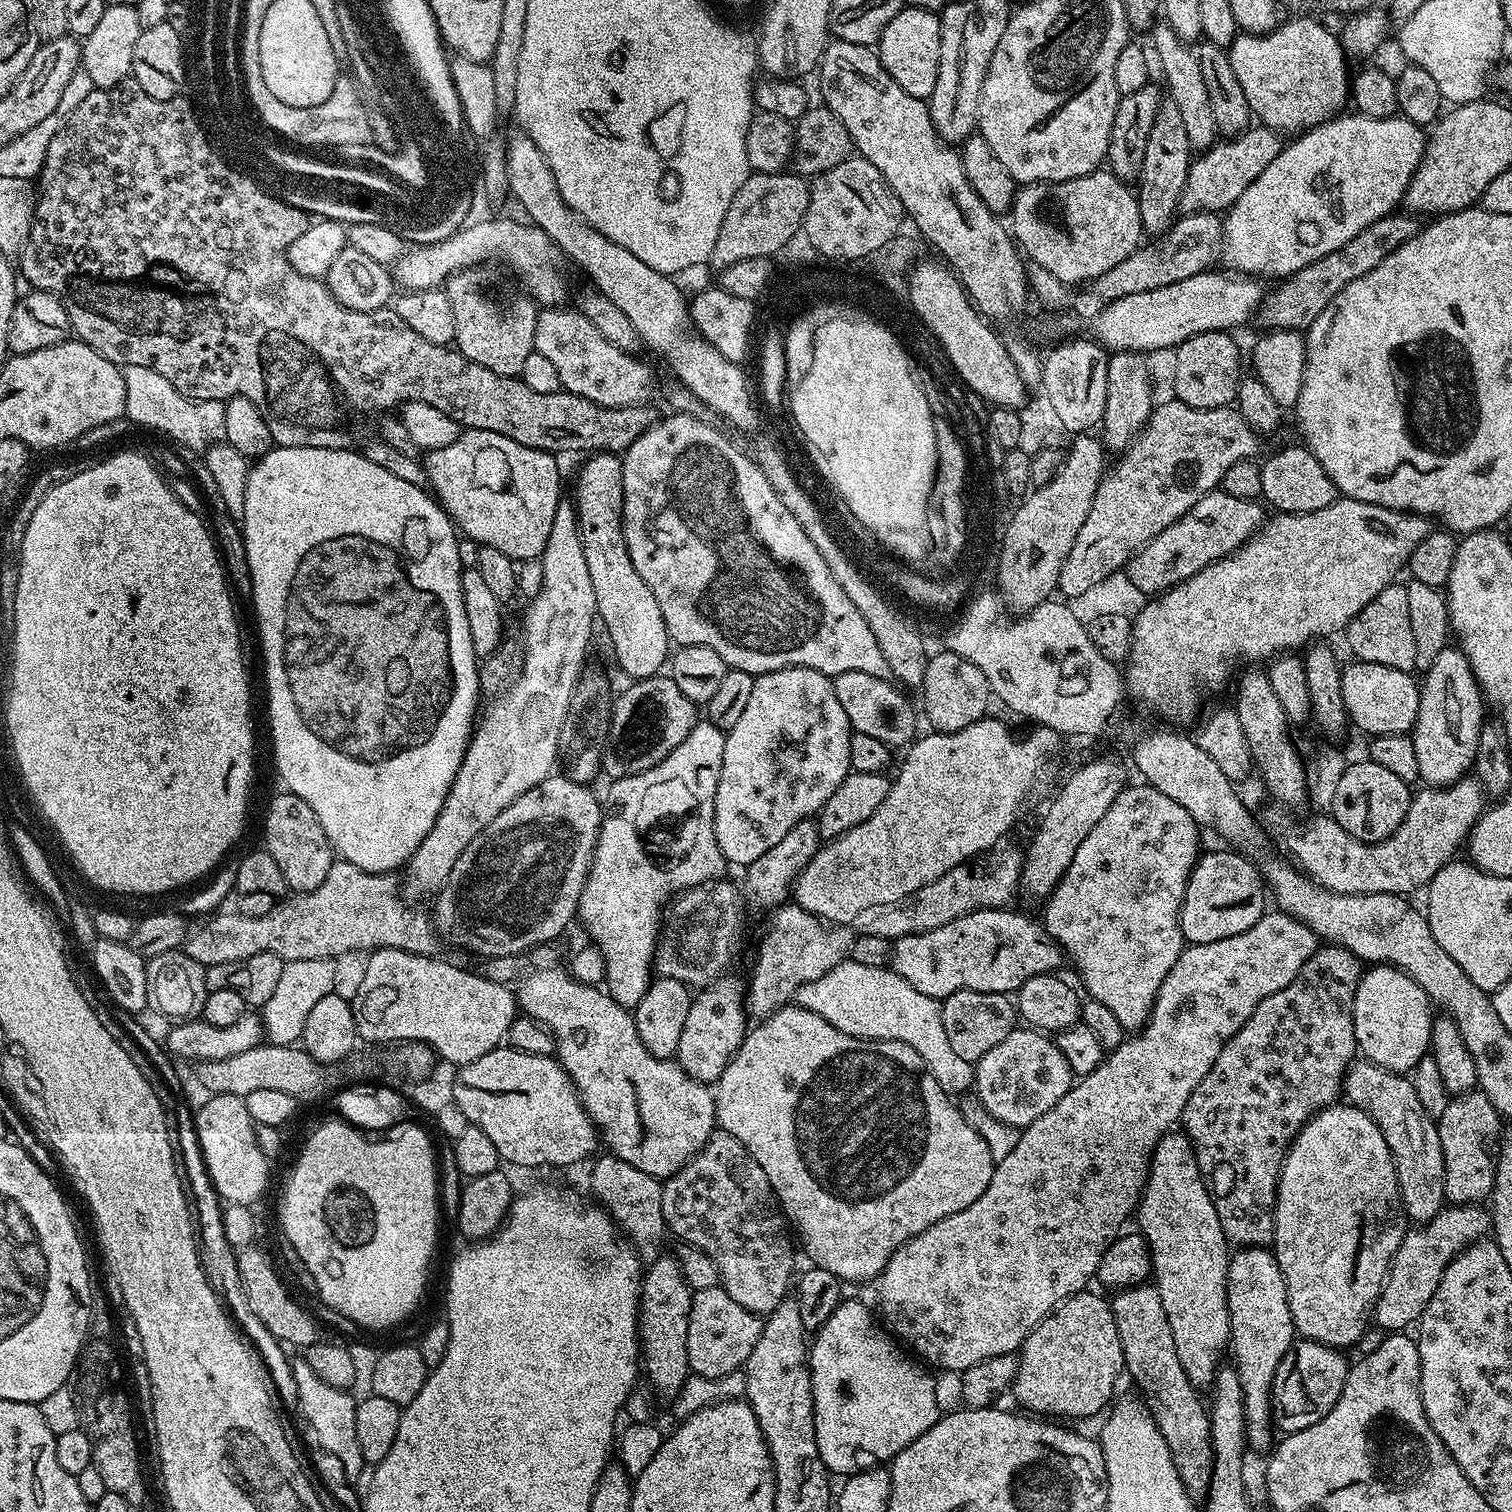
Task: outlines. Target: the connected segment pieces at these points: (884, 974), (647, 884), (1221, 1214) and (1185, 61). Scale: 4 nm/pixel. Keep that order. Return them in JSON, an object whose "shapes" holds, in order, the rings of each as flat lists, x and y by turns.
{"shapes":[[[845,958,822,978,798,986,794,997,800,1007,826,1018,830,1026,862,1040,897,1040,914,1046,922,1062,934,1074,938,1086,949,1094,964,1092,976,1083,973,1061,964,1060,950,1046,946,1026,942,1026,941,1001,914,990,906,978,892,971,891,967,875,968]],[[706,718,701,719,694,730,686,734,686,742,682,742,682,746,674,746,674,750,666,754,658,766,611,781,612,789,608,792,608,804,606,800,602,812,592,865,576,907,576,915,578,924,588,931,592,939,589,941,602,954,603,983,608,995,629,1010,639,1005,654,979,656,946,662,935,662,909,669,903,670,897,685,888,693,888,725,875,726,861,722,850,718,850,718,838,714,834,714,798,718,778,722,774,724,738,725,733,718,726]],[[1343,946,1317,947,1316,952,1302,966,1302,970,1298,970,1294,982,1290,982,1290,986,1278,990,1278,994,1270,994,1266,997,1258,1006,1258,1010,1254,1010,1254,1014,1250,1014,1250,1018,1244,1023,1242,1030,1238,1030,1238,1034,1234,1034,1234,1038,1230,1038,1226,1042,1226,1046,1222,1046,1222,1054,1218,1054,1214,1066,1210,1066,1210,1074,1206,1074,1206,1078,1202,1078,1202,1082,1198,1082,1198,1086,1194,1086,1194,1094,1190,1094,1190,1102,1186,1102,1186,1110,1182,1117,1182,1131,1192,1141,1192,1149,1200,1167,1200,1175,1204,1177,1204,1182,1212,1194,1214,1210,1218,1210,1218,1222,1222,1222,1222,1234,1227,1238,1229,1245,1235,1246,1237,1249,1262,1248,1272,1244,1276,1187,1280,1181,1280,1168,1284,1164,1284,1155,1287,1154,1292,1139,1299,1134,1302,1126,1310,1117,1324,1108,1332,1107,1341,1099,1344,1091,1344,1075,1348,1073,1348,1067,1358,1056,1352,1011,1354,1010,1354,994,1361,975,1362,962,1347,948]],[[1163,22,1157,23,1155,27,1151,29,1150,37,1152,36,1152,48,1151,51,1154,53,1156,51,1156,56,1160,59,1160,72,1164,75,1164,84,1163,87,1166,89,1166,96,1167,99,1172,100,1174,102,1174,106,1178,106,1178,111,1181,114,1181,117,1184,121,1184,125,1186,126,1186,142,1190,144,1192,147,1193,153,1199,154,1201,152,1206,151,1208,148,1211,148,1213,144,1217,143,1218,140,1218,133,1216,131,1216,123,1214,122,1214,113,1210,111,1210,97,1208,91,1206,91,1206,81,1202,78,1202,66,1198,66,1198,58,1196,57,1196,52,1194,51,1193,45,1187,44,1182,38,1178,38,1178,34,1174,34,1174,30,1171,28,1170,25,1165,24]]]}

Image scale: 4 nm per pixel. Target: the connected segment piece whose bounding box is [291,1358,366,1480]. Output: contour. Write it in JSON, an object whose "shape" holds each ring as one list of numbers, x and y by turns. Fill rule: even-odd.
{"shape":[[296,1358,291,1361,294,1382,297,1383,297,1405,298,1411,304,1415,306,1423,312,1427,316,1440,340,1463,344,1476,348,1480,356,1480,363,1472,366,1472,366,1465,362,1458,362,1449,358,1447,358,1429,354,1423,356,1417,357,1397,352,1397,351,1391,330,1386,320,1377,308,1361,303,1358]]}

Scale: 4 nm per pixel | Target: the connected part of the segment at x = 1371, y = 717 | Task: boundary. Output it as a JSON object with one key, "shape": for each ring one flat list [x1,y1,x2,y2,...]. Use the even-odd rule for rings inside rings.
{"shape":[[1353,659,1343,665,1342,698,1353,729,1365,732,1365,737,1382,734,1408,734,1416,725,1420,684,1412,672,1394,670,1390,666,1378,666,1374,662]]}

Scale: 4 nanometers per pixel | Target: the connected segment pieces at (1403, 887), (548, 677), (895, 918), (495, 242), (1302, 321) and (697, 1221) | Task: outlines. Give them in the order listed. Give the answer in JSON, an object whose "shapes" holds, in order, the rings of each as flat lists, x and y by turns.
{"shapes":[[[1465,778,1463,780,1456,780,1449,784,1446,788,1434,788,1431,786,1421,787,1421,792,1417,791,1412,797,1410,806,1406,810,1406,818,1402,818,1402,822,1398,826,1398,830,1394,830,1394,834,1390,834,1385,840,1379,840,1376,844,1367,844,1358,838,1354,838,1346,830,1342,830,1340,823,1330,814,1324,816,1316,816,1313,820,1308,820,1304,824,1304,828,1300,824,1288,824,1280,832,1280,840,1284,843,1284,848,1289,852,1291,863,1299,867,1300,871,1305,876,1309,876,1316,884,1321,884,1326,890,1337,892,1338,894,1394,894,1395,896,1407,897,1408,892,1416,892,1423,889,1434,878,1434,874,1438,874,1438,870,1442,870,1442,866,1446,866,1457,855,1456,852,1461,851,1462,845,1467,841,1468,836,1472,832,1472,828,1480,821,1480,815,1486,810,1486,797,1484,794,1484,787,1480,785,1480,781,1475,778]],[[562,502,558,506,540,565,544,578,540,593,531,597,529,604,532,605,524,616,524,648,518,675,493,699,497,700,489,706,481,722,479,719,474,735,464,749,462,766,456,769,454,782,448,785,448,796,442,801,440,812,432,821,432,829,418,841,416,852,406,865,408,877,402,880,402,888,416,900,439,892,446,878,450,878,454,862,462,858,462,850,466,850,466,846,470,846,470,842,474,842,474,838,478,838,478,834,482,834,482,830,486,830,486,826,490,826,490,822,494,822,494,818,498,818,506,806,522,798,526,790,538,786,547,776,553,775,555,768,552,767,558,764,560,732,572,704,572,695,576,692,576,683,586,668,584,655,592,640,592,623,595,625,598,620,594,585,590,583,590,570,586,567,586,554,582,550,580,523,571,503]],[[997,847,987,857,989,860,985,864,960,864,954,870,942,874,942,878,930,882,930,886,922,886,922,890,905,900,886,906,874,906,870,912,864,913,863,927,870,935,884,936,894,942,910,934,938,930,938,926,946,926,946,922,954,922,954,918,977,912,980,908,1002,908,1011,905,1012,895,1020,888,1020,871,1024,868,1025,853,1021,849,1019,851,1016,848,1004,847]],[[480,220,477,224,468,222,445,240,409,247,394,265,395,283,409,292,439,288,448,277,464,268,492,262,488,260,505,260,516,271,515,279,522,285,523,291,537,305,563,305,568,296,568,272,564,269,566,257,542,229,531,222,523,223,519,224,516,220]],[[1393,214,1382,217,1378,222,1366,226,1362,234,1354,234,1346,246,1318,258,1318,262,1310,262,1302,270,1298,270,1287,278,1279,281,1280,289,1269,295,1260,306,1258,321,1261,329,1275,330,1278,328,1291,328,1293,330,1306,330,1330,306,1330,302,1343,290,1354,278,1360,278,1362,274,1368,274,1382,258,1386,258,1395,248,1402,246,1411,236,1418,231,1417,217,1412,214]],[[719,1130,713,1132,711,1138,704,1143,704,1149,701,1152,697,1152,687,1164,683,1164,675,1174,663,1181,661,1196,662,1214,667,1231,671,1235,673,1232,674,1235,681,1236,679,1239,683,1243,693,1244,702,1250,706,1250,706,1254,714,1260,714,1266,718,1266,719,1287,724,1288,726,1294,730,1294,730,1298,734,1298,734,1302,738,1302,738,1306,746,1306,746,1310,764,1318,784,1301,794,1280,794,1272,792,1276,792,1240,794,1244,794,1236,784,1213,780,1210,779,1202,776,1201,776,1195,770,1186,770,1178,766,1178,766,1170,762,1170,762,1166,758,1166,758,1162,754,1162,754,1158,746,1150,746,1146,742,1146,742,1142,738,1142,738,1138,734,1138,729,1132]]]}

